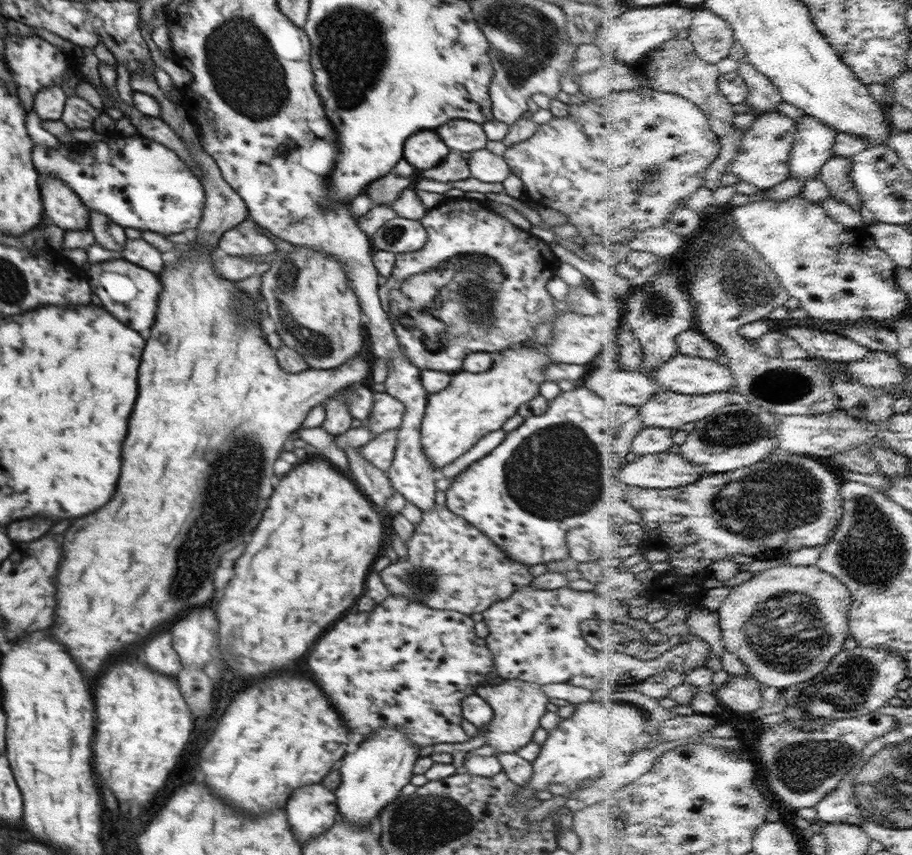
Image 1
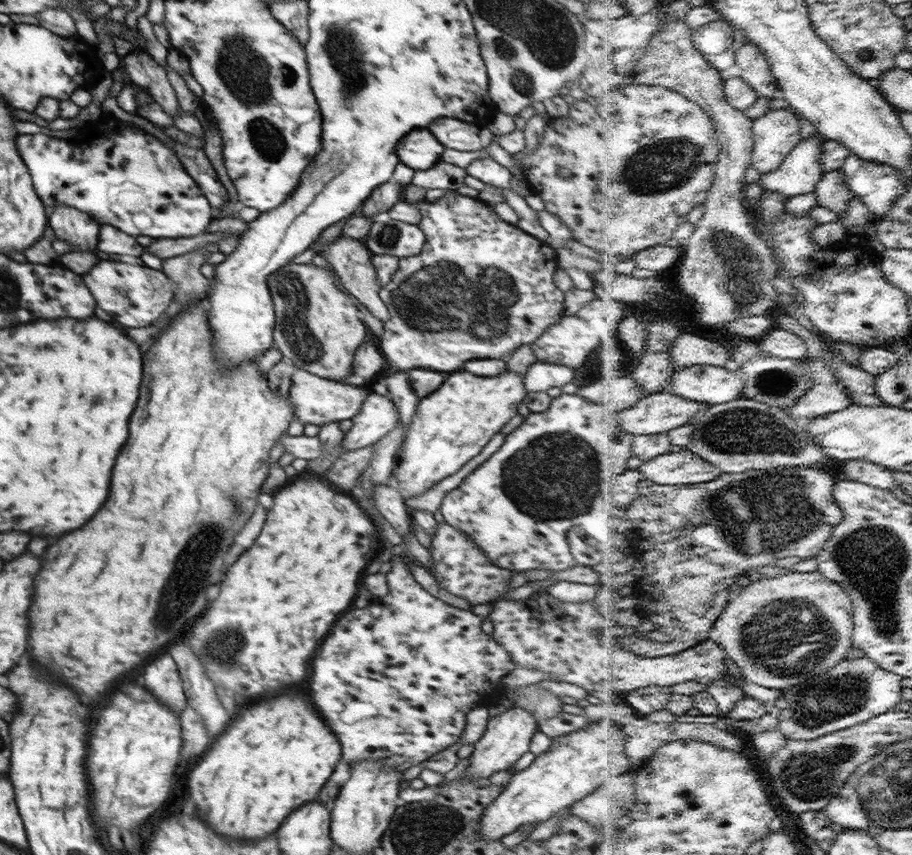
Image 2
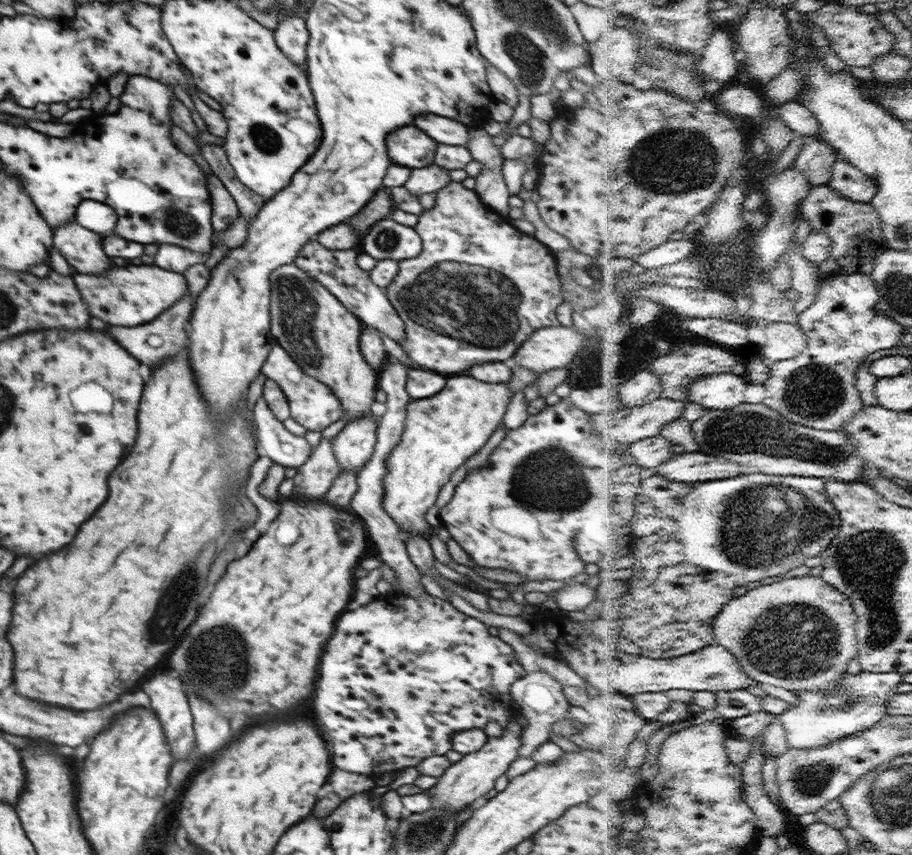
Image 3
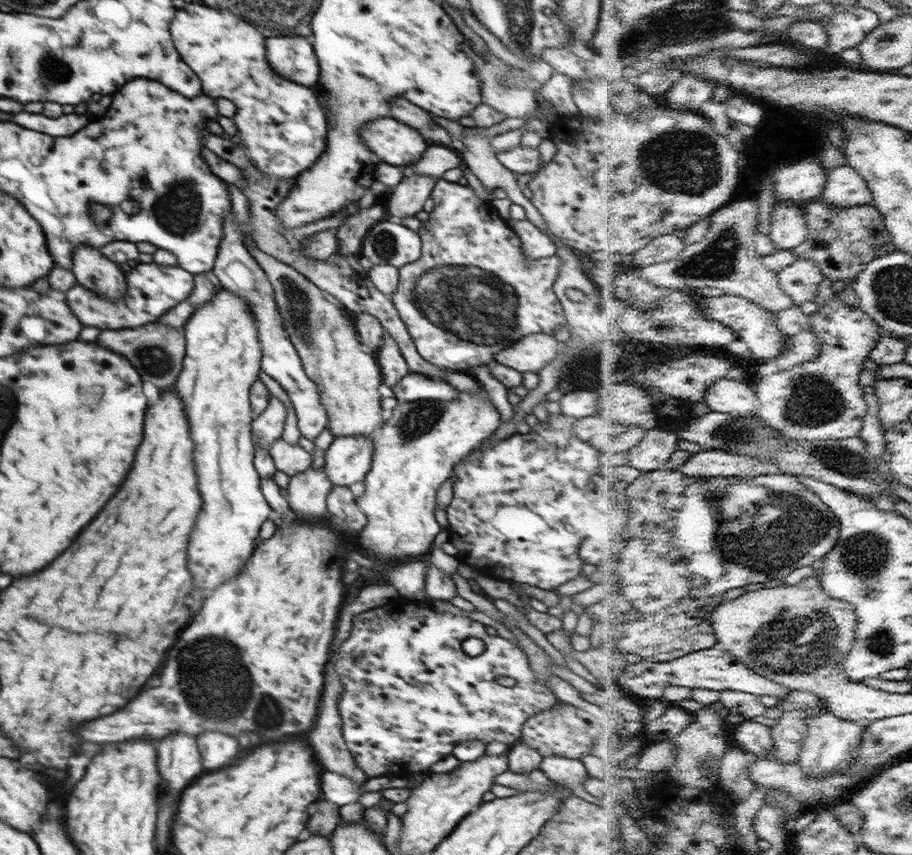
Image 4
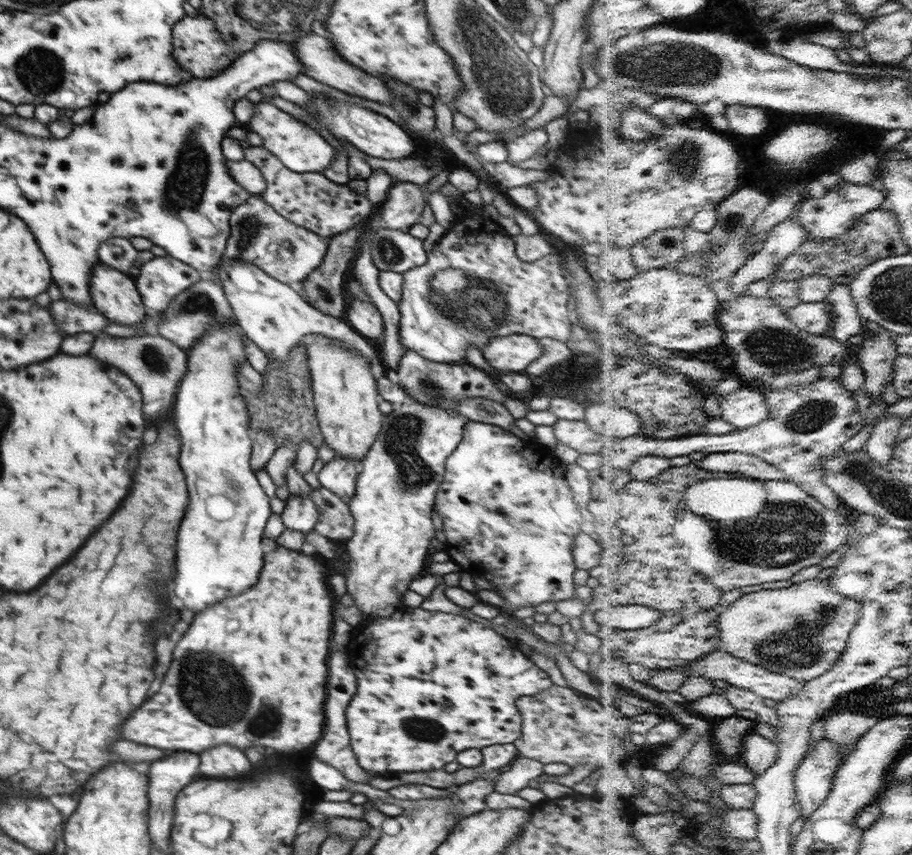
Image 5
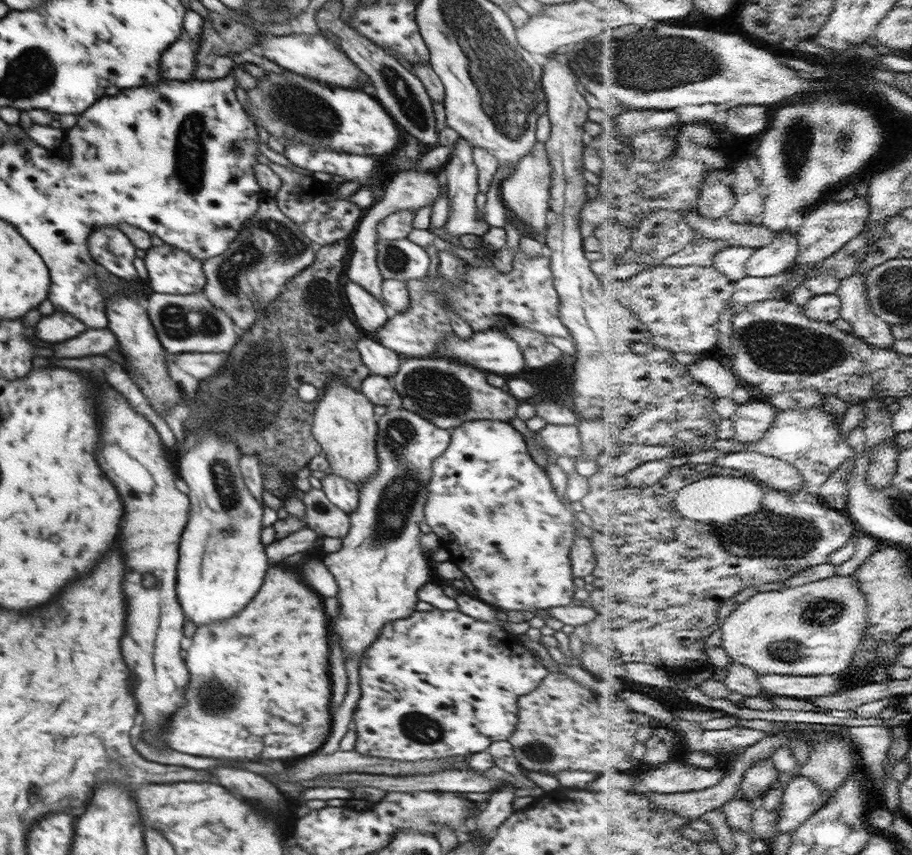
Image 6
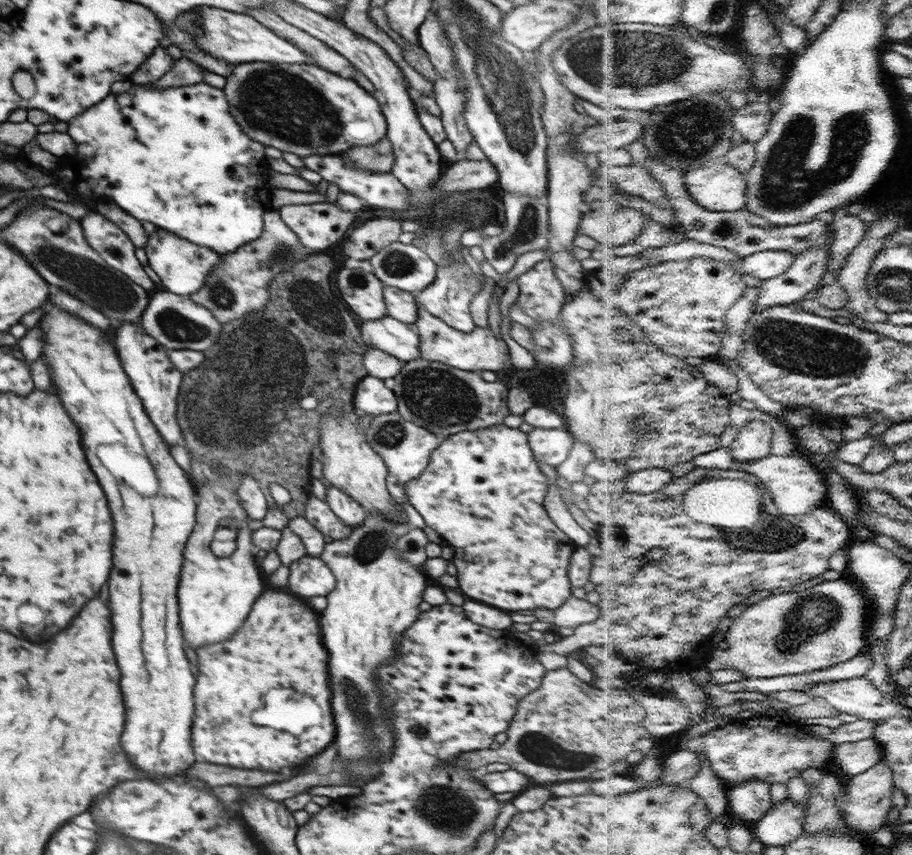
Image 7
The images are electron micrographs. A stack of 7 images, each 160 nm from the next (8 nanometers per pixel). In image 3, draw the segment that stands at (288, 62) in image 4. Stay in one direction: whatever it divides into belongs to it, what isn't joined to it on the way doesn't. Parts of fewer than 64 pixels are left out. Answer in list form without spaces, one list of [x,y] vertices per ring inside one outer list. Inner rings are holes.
[[[285,16],[274,31],[274,38],[278,48],[302,70],[307,70],[307,46],[309,30],[306,18],[299,16]]]

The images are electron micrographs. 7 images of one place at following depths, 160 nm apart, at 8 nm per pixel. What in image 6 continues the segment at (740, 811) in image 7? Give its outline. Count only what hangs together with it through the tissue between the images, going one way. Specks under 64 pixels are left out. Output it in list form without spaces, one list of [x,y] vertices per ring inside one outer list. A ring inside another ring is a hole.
[[[773,758],[761,760],[746,773],[742,793],[748,800],[755,802],[757,798],[760,798],[763,794],[768,794],[773,789],[780,773]]]

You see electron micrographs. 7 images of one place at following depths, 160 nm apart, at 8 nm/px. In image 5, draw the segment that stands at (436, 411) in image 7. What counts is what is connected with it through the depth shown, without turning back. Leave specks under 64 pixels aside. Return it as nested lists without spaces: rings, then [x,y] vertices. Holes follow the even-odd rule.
[[[406,349],[396,371],[398,384],[404,388],[413,401],[422,402],[428,406],[440,406],[444,410],[457,412],[459,400],[463,398],[488,398],[503,404],[507,398],[507,395],[498,389],[494,378],[466,362],[434,362]]]

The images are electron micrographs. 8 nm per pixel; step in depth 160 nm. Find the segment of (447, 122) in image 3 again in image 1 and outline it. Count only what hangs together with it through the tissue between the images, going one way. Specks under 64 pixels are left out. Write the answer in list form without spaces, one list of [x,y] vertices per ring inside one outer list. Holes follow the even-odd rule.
[[[464,119],[448,122],[446,126],[438,126],[436,134],[440,134],[442,142],[458,152],[472,152],[486,148],[486,141],[490,138],[481,124]]]

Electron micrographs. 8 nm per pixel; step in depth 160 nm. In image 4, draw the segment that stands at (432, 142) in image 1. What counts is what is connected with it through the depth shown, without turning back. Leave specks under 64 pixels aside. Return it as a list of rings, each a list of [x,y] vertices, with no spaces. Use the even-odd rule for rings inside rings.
[[[378,118],[366,124],[362,140],[386,164],[412,164],[428,148],[428,142],[406,124],[392,118]]]

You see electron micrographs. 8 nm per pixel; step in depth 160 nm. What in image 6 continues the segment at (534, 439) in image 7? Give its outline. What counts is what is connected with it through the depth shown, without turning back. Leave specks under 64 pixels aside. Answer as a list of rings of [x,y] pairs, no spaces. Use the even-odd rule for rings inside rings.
[[[548,424],[537,433],[542,442],[559,457],[578,458],[584,454],[577,425]]]

